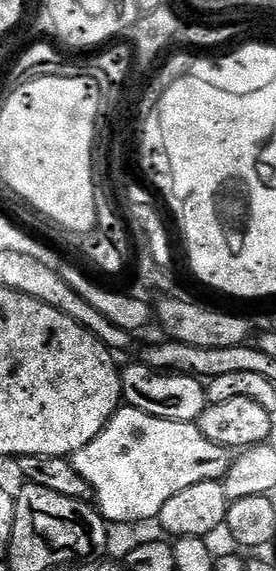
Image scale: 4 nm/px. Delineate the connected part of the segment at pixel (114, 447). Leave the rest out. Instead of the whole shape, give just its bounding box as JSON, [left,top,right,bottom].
[71,405,231,525]

